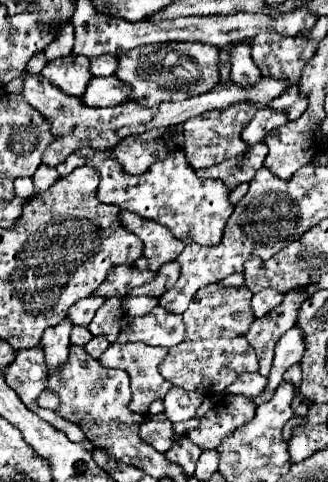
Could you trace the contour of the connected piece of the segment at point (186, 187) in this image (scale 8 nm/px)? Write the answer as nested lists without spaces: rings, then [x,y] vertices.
[[[181,149],[171,151],[167,159],[155,161],[143,175],[127,175],[123,167],[115,163],[113,151],[73,151],[63,163],[57,165],[59,175],[69,175],[75,167],[89,165],[101,173],[99,183],[99,201],[119,205],[131,213],[137,213],[145,219],[153,219],[165,225],[177,239],[183,243],[199,245],[219,245],[225,223],[233,211],[229,201],[229,189],[219,179],[199,179]]]

